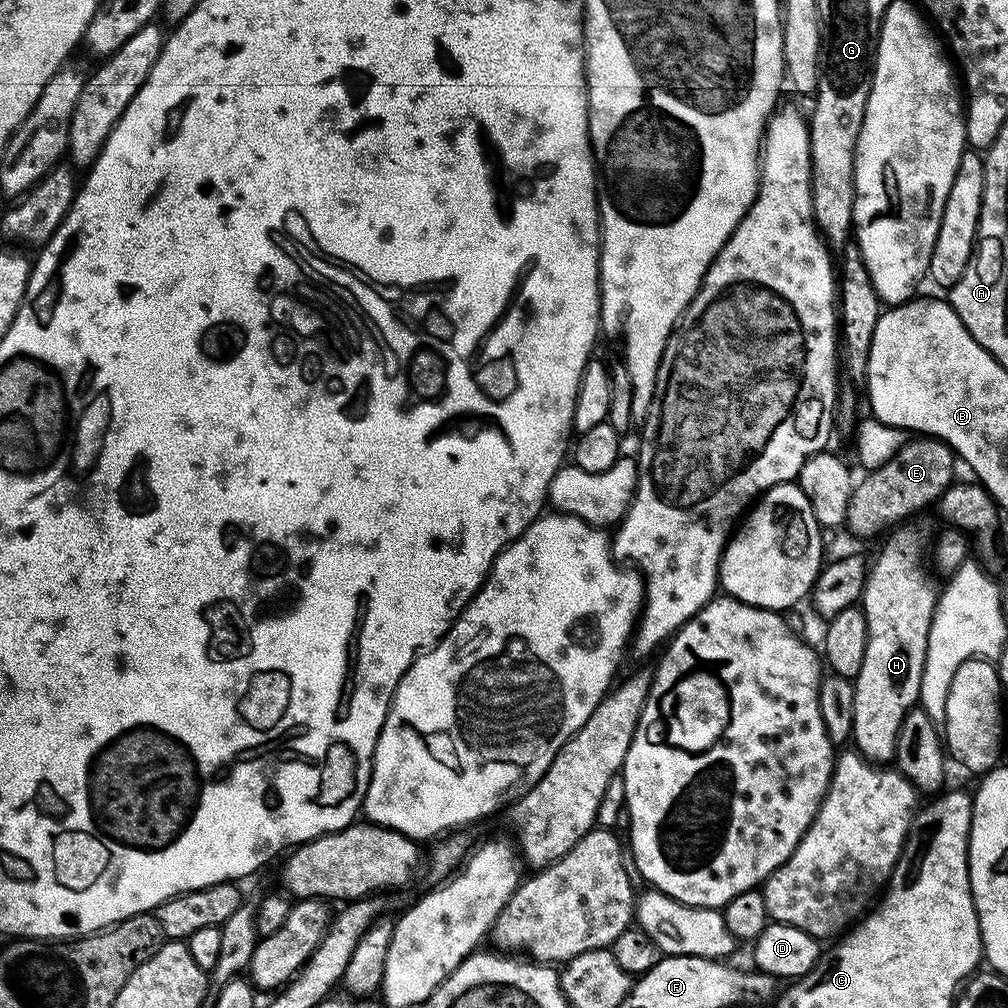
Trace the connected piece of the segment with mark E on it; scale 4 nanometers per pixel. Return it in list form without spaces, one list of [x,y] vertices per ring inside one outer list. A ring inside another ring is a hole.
[[[935,438],[909,439],[907,442],[905,442],[903,446],[901,446],[900,449],[897,450],[897,452],[893,454],[892,457],[890,457],[889,460],[885,462],[885,464],[879,464],[879,466],[877,466],[876,468],[871,469],[871,471],[867,473],[868,477],[866,477],[865,480],[861,482],[861,484],[859,481],[859,483],[857,483],[855,487],[853,487],[852,497],[850,498],[850,506],[846,510],[846,518],[844,519],[844,524],[846,525],[846,528],[848,529],[848,531],[852,532],[853,535],[859,538],[876,535],[878,535],[877,537],[879,537],[881,534],[887,533],[889,529],[891,529],[893,526],[899,525],[901,522],[907,521],[909,517],[911,517],[908,516],[911,514],[911,512],[916,512],[919,510],[919,508],[926,507],[927,504],[935,505],[937,501],[939,501],[943,493],[947,491],[948,488],[953,486],[954,478],[952,478],[952,475],[954,475],[956,472],[956,464],[958,465],[957,457],[954,455],[952,449],[944,443],[944,441]]]

